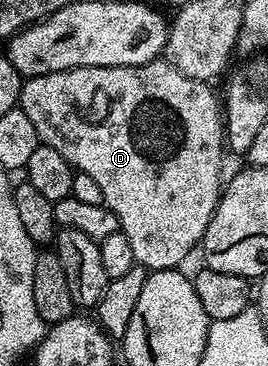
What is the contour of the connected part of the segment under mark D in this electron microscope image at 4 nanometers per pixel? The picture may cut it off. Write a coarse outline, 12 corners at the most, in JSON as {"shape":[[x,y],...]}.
{"shape":[[165,59],[31,76],[135,265],[178,268],[222,195],[220,96]]}

